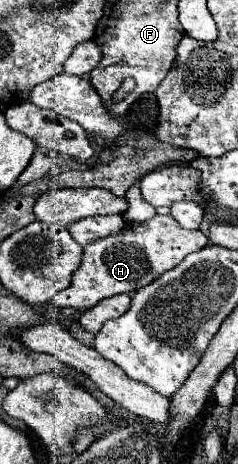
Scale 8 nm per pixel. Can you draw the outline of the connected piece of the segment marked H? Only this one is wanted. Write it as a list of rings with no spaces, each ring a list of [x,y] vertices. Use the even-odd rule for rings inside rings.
[[[154,215],[144,223],[124,223],[122,231],[108,235],[84,247],[84,259],[72,277],[72,285],[60,291],[52,303],[60,309],[70,307],[78,313],[94,307],[100,299],[118,293],[136,293],[138,289],[150,285],[162,273],[174,269],[184,261],[188,253],[194,253],[208,245],[208,237],[198,229],[184,229],[176,223],[172,215]]]

